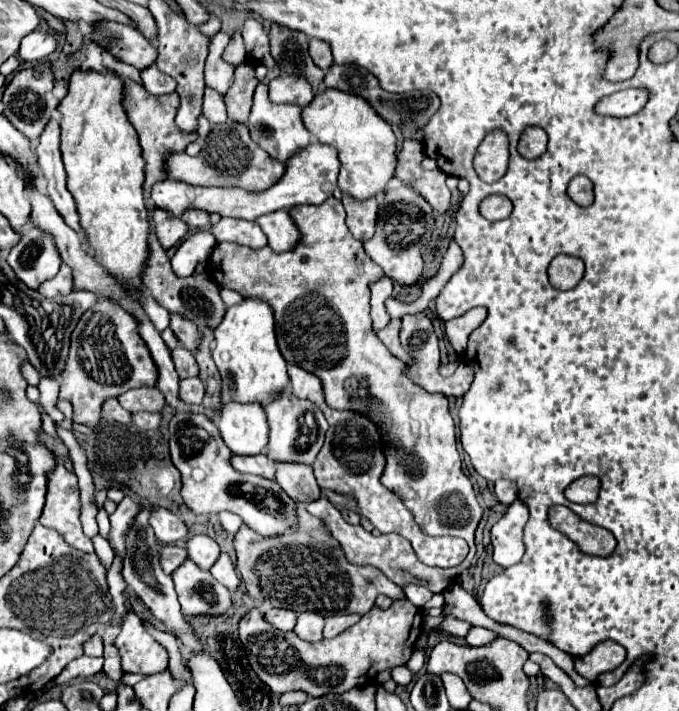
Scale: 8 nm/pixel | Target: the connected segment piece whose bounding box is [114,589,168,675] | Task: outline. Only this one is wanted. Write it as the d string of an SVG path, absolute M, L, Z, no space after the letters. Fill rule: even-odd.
M128 589L124 591L126 597L126 615L120 623L120 633L114 639L114 647L120 653L120 665L124 673L138 673L138 675L152 675L164 671L168 667L168 653L166 649L156 643L142 627L138 615L130 605Z

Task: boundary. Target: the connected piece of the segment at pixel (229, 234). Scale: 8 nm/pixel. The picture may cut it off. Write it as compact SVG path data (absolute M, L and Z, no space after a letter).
M220 217L216 225L210 227L210 233L216 237L216 241L232 241L250 249L262 249L266 247L266 235L258 227L256 221L244 221L244 219L230 219Z

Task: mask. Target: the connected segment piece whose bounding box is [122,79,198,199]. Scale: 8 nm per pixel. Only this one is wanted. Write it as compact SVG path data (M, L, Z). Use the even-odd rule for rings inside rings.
M124 79L124 107L128 113L130 123L134 125L138 137L140 137L140 147L142 147L142 155L146 159L146 181L144 181L144 197L150 197L150 187L156 181L164 179L164 157L170 151L184 151L186 145L190 141L196 141L196 133L192 135L184 135L182 131L178 131L178 127L174 125L174 115L178 109L178 93L168 93L168 95L150 95L146 93L146 89L132 81L132 79Z

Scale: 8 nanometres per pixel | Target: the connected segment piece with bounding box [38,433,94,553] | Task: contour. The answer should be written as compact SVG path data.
M42 433L42 441L46 443L48 449L54 451L54 455L56 455L56 459L58 459L58 465L56 465L56 469L50 473L48 493L46 493L46 505L44 505L44 511L42 511L42 515L40 515L38 521L40 521L44 527L56 529L70 547L74 547L74 549L78 549L78 551L82 551L82 553L92 553L92 551L94 551L94 549L92 549L92 541L82 533L82 525L80 525L80 519L78 519L78 509L80 509L78 479L76 479L76 475L68 473L66 467L62 465L62 457L68 453L68 449L64 447L62 441L50 439L46 433Z

